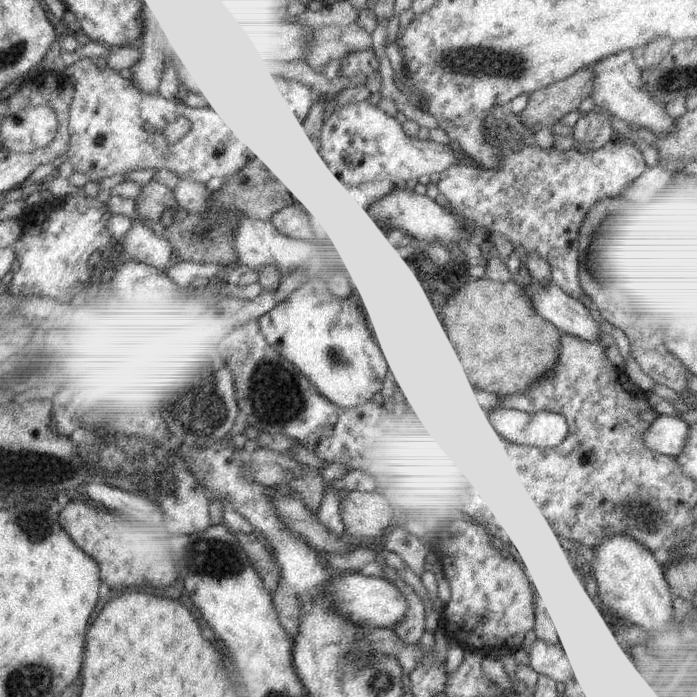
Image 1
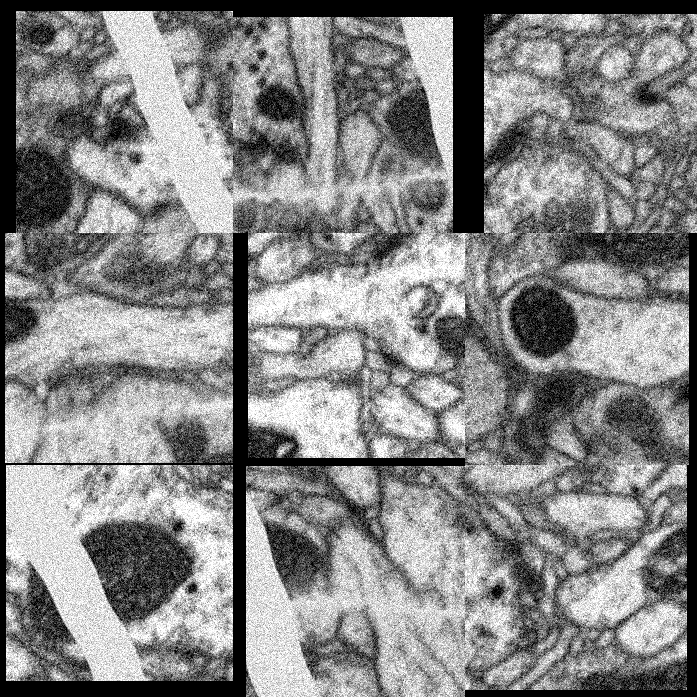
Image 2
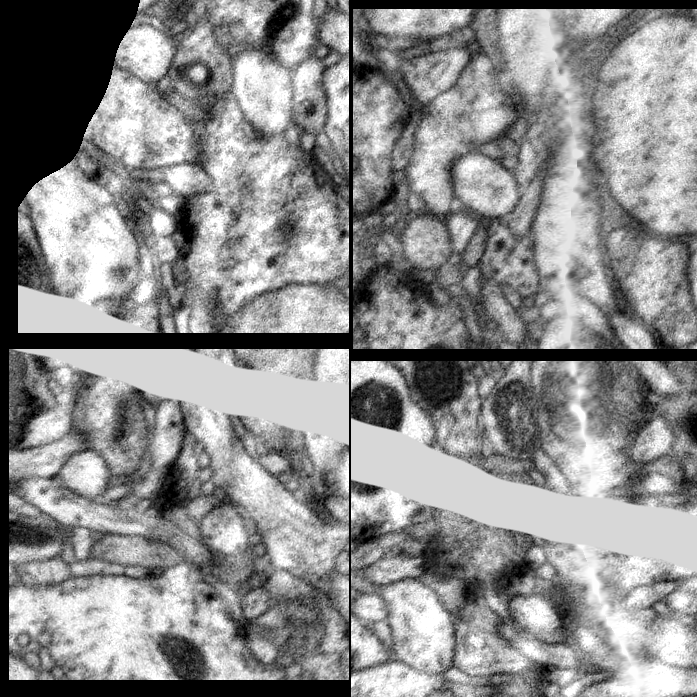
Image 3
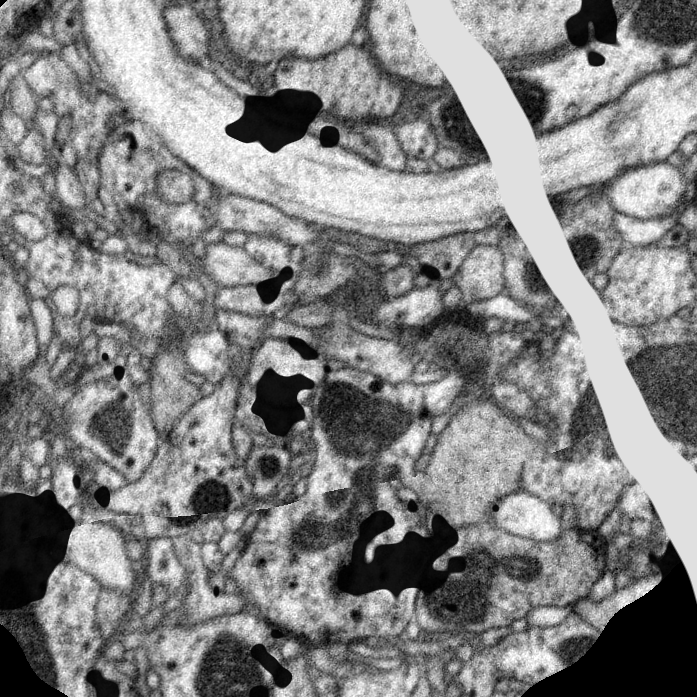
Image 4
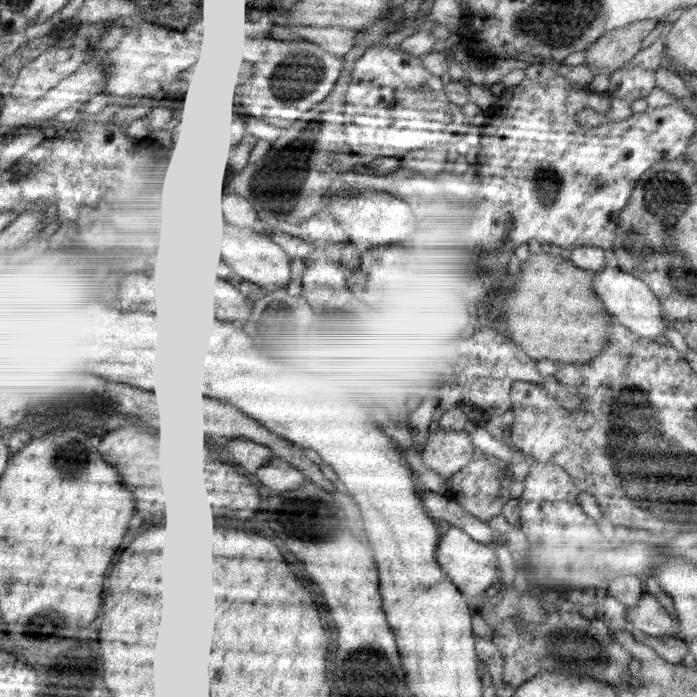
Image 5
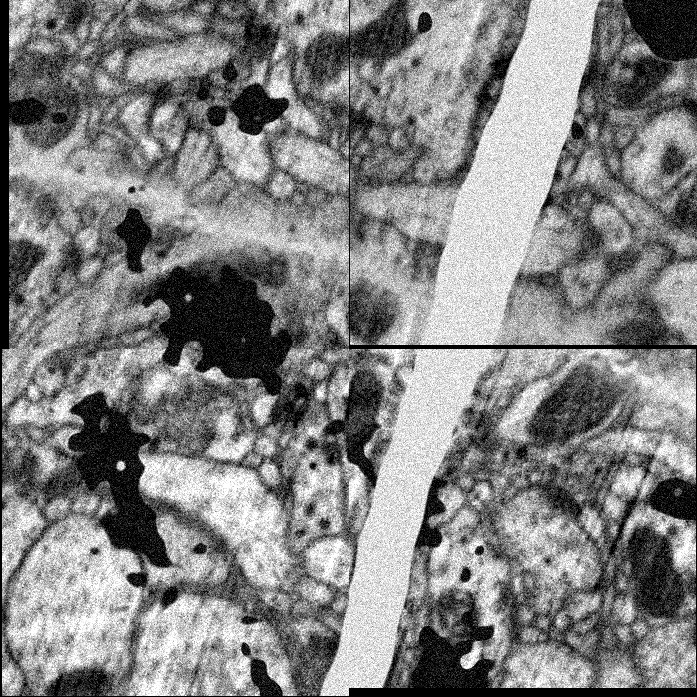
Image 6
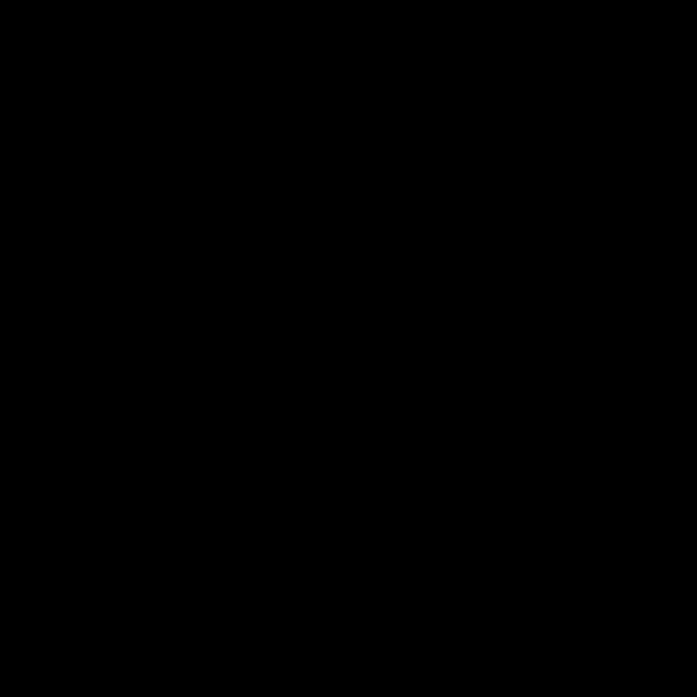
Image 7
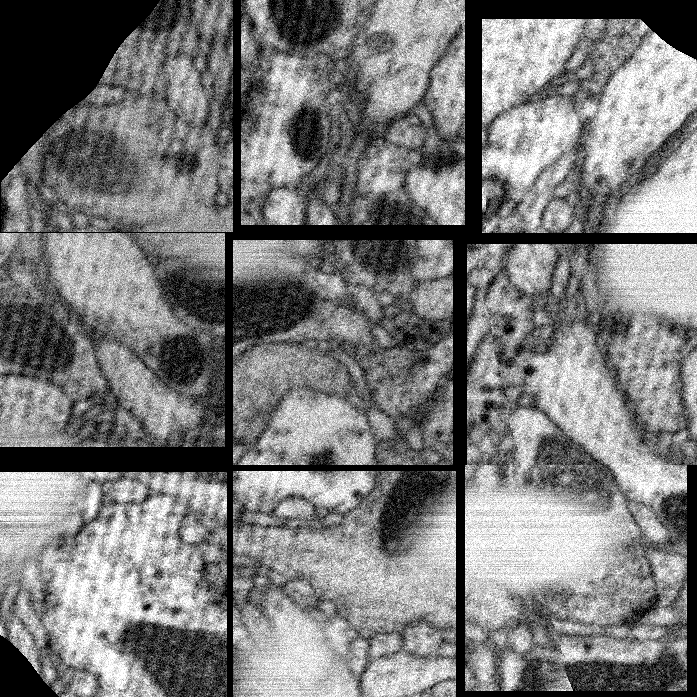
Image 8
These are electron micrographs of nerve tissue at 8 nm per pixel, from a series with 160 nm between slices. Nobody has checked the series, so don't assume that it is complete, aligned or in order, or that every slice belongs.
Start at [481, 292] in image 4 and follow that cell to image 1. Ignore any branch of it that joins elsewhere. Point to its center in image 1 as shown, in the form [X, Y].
[367, 514]

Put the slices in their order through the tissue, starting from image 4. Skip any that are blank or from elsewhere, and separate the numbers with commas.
4, 5, 1, 3, 6, 8, 2

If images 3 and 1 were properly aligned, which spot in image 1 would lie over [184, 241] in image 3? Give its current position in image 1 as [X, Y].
[617, 376]

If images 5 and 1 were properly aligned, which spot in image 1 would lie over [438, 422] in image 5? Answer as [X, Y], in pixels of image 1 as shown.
[351, 477]

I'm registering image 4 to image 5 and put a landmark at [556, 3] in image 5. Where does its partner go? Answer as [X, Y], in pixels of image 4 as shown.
[220, 663]

